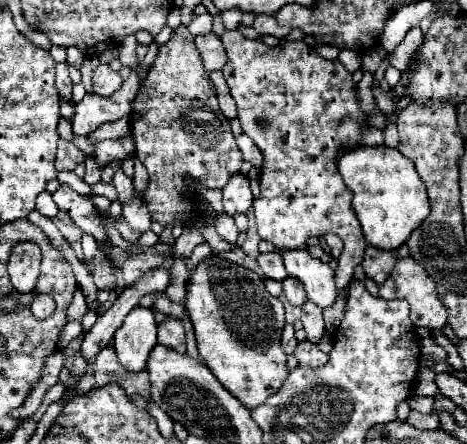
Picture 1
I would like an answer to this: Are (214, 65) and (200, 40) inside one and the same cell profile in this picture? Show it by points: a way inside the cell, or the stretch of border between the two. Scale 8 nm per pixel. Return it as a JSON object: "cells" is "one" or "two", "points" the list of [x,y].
{"cells":"one","points":[[207,53]]}

